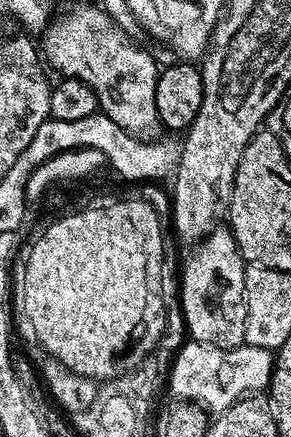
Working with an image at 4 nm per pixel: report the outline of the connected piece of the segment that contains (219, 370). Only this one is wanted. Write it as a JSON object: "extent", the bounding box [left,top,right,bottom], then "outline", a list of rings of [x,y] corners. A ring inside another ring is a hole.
{"extent":[166,338,274,414],"outline":[[[191,338],[185,339],[180,346],[180,353],[171,361],[166,377],[166,388],[173,392],[176,400],[187,400],[189,404],[199,404],[209,413],[219,414],[245,396],[269,387],[274,356],[267,348],[245,343],[236,348],[219,348]]]}

